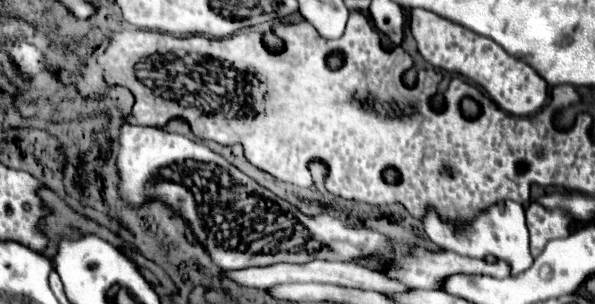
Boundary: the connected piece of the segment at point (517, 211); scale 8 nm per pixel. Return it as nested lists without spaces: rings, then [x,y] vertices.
[[[512,200],[502,202],[500,206],[488,208],[488,212],[484,212],[484,216],[478,216],[478,220],[474,220],[470,226],[454,228],[452,224],[444,224],[434,212],[428,212],[422,222],[424,222],[426,234],[438,248],[448,248],[452,252],[458,252],[460,256],[480,258],[480,260],[494,256],[496,260],[504,260],[510,264],[512,276],[522,274],[534,262],[534,256],[530,252],[530,236],[524,208]]]

